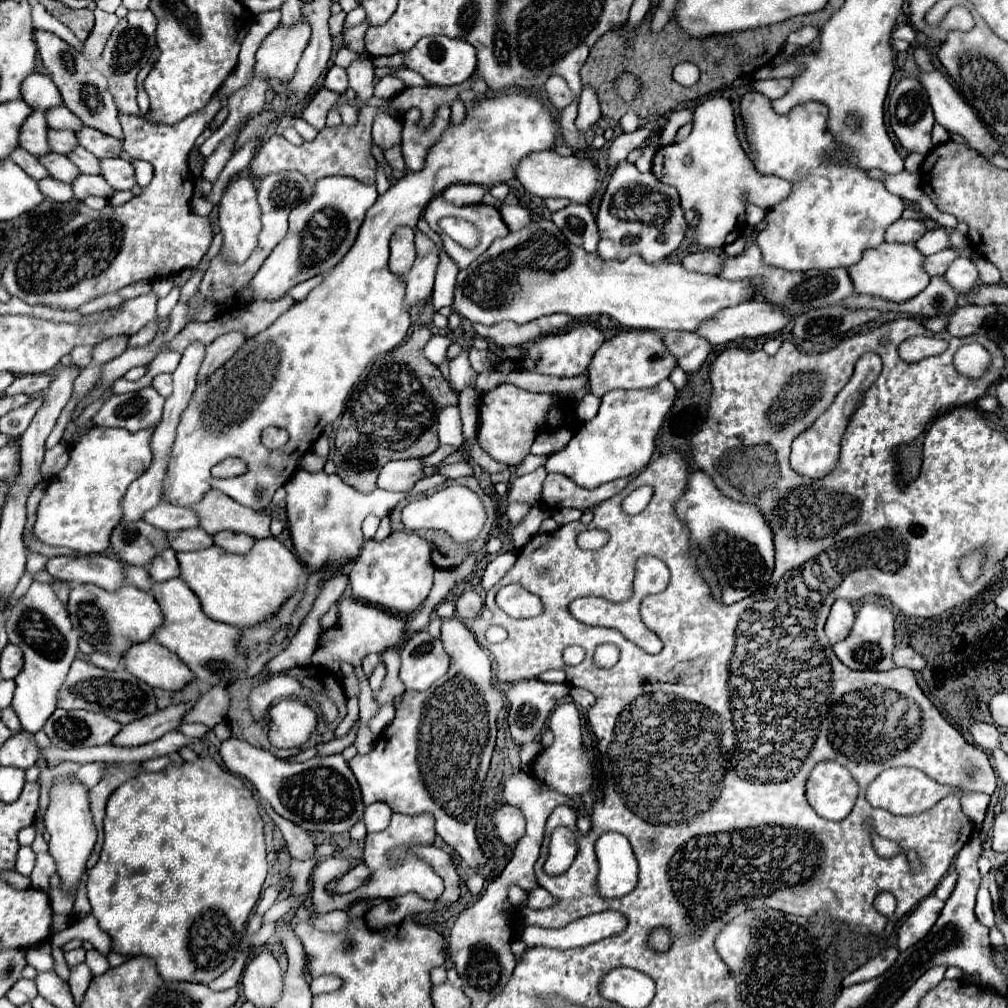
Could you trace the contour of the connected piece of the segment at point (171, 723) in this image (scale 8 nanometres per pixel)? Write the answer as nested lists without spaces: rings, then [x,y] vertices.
[[[180,703],[180,705],[170,705],[164,711],[158,711],[154,715],[148,715],[144,719],[138,719],[136,723],[124,725],[120,729],[120,733],[112,739],[112,745],[118,747],[138,747],[138,745],[146,745],[152,743],[156,739],[160,739],[164,733],[174,731],[184,713],[192,707],[192,703]]]

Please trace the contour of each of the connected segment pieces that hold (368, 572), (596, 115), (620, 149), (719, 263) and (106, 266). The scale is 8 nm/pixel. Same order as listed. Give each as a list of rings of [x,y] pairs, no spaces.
[[[392,531],[384,541],[368,539],[352,563],[350,585],[358,601],[384,607],[396,615],[410,615],[424,603],[434,585],[434,563],[428,543],[410,531]]]
[[[584,87],[580,95],[580,105],[578,105],[578,119],[576,125],[580,131],[588,129],[600,119],[600,107],[598,107],[598,97],[594,95],[592,87]]]
[[[650,123],[644,129],[636,129],[634,133],[622,133],[618,135],[612,145],[610,145],[610,157],[608,157],[608,165],[616,165],[620,161],[624,161],[628,157],[628,153],[632,149],[638,149],[642,143],[646,143],[646,139],[650,135],[654,135],[654,131],[658,129],[658,123]]]
[[[698,251],[682,259],[682,265],[688,271],[698,271],[698,273],[720,273],[724,263],[726,263],[724,255],[716,251]]]
[[[264,11],[256,17],[250,33],[244,37],[242,47],[240,47],[240,55],[238,55],[238,65],[232,71],[232,75],[226,79],[224,87],[218,89],[218,93],[214,93],[214,99],[202,109],[196,111],[194,115],[188,115],[186,119],[182,119],[176,125],[156,125],[150,123],[148,119],[142,117],[130,117],[130,115],[120,115],[120,123],[124,129],[124,151],[128,155],[134,155],[142,161],[152,163],[154,167],[154,179],[148,187],[142,189],[142,193],[134,199],[130,199],[128,203],[120,205],[120,207],[104,207],[102,211],[94,211],[86,205],[82,205],[76,215],[64,225],[60,227],[56,233],[52,233],[50,239],[42,241],[42,243],[26,243],[18,249],[12,251],[12,259],[6,265],[6,271],[2,275],[2,283],[6,287],[6,291],[12,297],[18,297],[22,301],[26,301],[28,305],[48,305],[48,307],[58,307],[58,309],[78,309],[80,305],[106,295],[106,293],[114,293],[130,283],[136,281],[152,281],[154,277],[168,277],[170,273],[176,275],[182,269],[196,269],[200,259],[204,257],[204,253],[208,251],[210,243],[212,243],[212,227],[210,227],[210,219],[208,217],[200,217],[196,213],[190,211],[190,199],[192,199],[192,191],[194,191],[194,179],[190,175],[188,169],[188,153],[194,147],[198,135],[208,127],[208,123],[214,119],[214,115],[224,107],[224,103],[218,103],[218,95],[226,95],[226,91],[230,91],[230,95],[242,87],[246,87],[246,83],[250,83],[252,79],[252,69],[254,69],[254,53],[260,47],[262,39],[280,25],[280,11]]]

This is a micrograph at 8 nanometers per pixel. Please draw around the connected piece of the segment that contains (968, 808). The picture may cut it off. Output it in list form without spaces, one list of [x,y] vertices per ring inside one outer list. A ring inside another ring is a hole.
[[[960,793],[960,801],[962,801],[962,809],[966,813],[968,819],[972,819],[976,823],[976,827],[982,825],[988,803],[990,803],[990,795],[984,793]]]

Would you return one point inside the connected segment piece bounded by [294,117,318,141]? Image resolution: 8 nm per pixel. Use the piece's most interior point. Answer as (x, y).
(300, 125)

